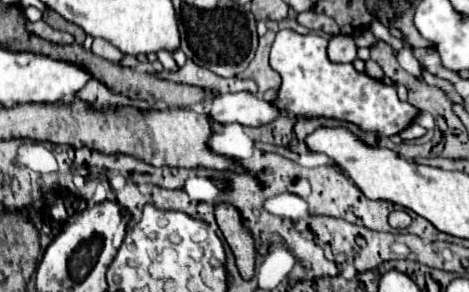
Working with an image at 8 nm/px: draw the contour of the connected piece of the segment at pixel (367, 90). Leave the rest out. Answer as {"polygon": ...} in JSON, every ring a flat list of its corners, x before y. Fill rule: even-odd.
{"polygon":[[279,30,275,36,275,42,273,42,273,48,271,48,271,66,283,78,277,98,271,104,273,104,273,108,277,108,279,112,283,112,287,116,295,116,301,120,311,120,311,118,345,120,345,122,359,126,363,132,375,132,379,136,399,134,417,116,417,108,413,108,409,102,401,102,397,98,397,92,393,86,387,86,379,80,369,78,363,72,357,72,351,64,333,64,327,58,327,38,323,38,323,36,297,34,293,30]]}

